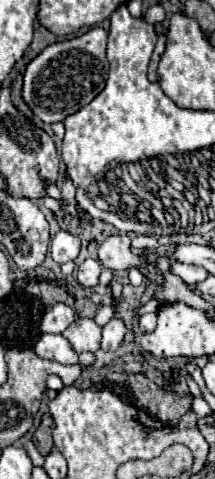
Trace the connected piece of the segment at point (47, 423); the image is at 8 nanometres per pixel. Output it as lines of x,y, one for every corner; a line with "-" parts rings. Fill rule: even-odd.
45,414
45,416
41,418
39,428
37,428
35,434
33,434
33,442
35,442
37,450
39,450
43,456
47,456
47,454
51,452
51,448
53,448
53,438
51,438
53,426
55,426
53,418
51,418
49,414

